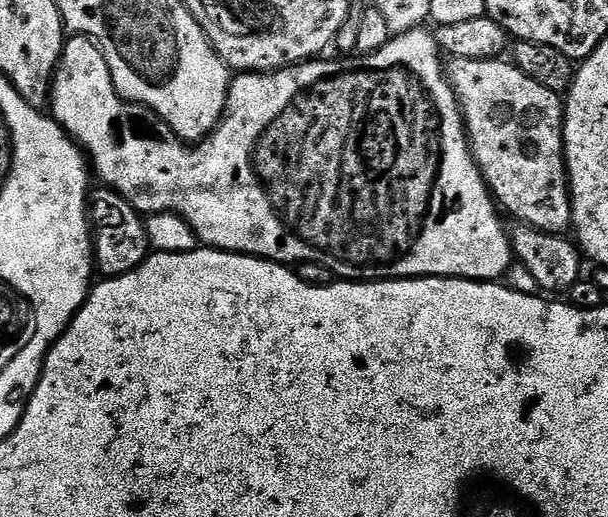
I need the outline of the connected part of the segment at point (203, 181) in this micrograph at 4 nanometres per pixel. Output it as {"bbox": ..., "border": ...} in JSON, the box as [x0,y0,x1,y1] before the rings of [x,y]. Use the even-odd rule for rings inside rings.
{"bbox":[51,27,515,283],"border":[[[420,27],[411,30],[409,33],[399,34],[390,39],[385,46],[375,50],[373,53],[349,55],[344,59],[337,59],[341,61],[314,59],[304,64],[290,65],[288,68],[281,68],[274,72],[242,72],[240,75],[234,76],[229,82],[229,94],[227,95],[227,103],[225,104],[225,114],[222,115],[217,128],[214,129],[208,137],[204,138],[200,143],[194,144],[192,147],[182,141],[176,133],[173,133],[169,124],[167,124],[154,109],[149,108],[148,105],[139,105],[122,99],[117,93],[115,83],[111,79],[111,71],[107,67],[107,59],[96,41],[92,41],[90,37],[78,37],[73,35],[66,40],[65,52],[61,55],[61,62],[57,64],[57,72],[53,74],[51,116],[58,125],[62,125],[63,128],[65,128],[66,133],[68,133],[87,154],[87,160],[91,166],[92,172],[95,174],[96,180],[97,177],[101,180],[98,182],[100,182],[102,186],[114,189],[116,193],[120,193],[123,200],[127,203],[131,203],[137,208],[137,212],[142,215],[176,213],[178,217],[184,219],[184,221],[193,228],[197,240],[202,246],[210,249],[224,249],[227,253],[248,253],[250,257],[261,257],[264,261],[280,261],[282,265],[288,265],[290,267],[298,267],[305,264],[305,262],[319,264],[329,269],[330,272],[333,273],[334,278],[344,279],[346,281],[403,281],[406,277],[463,277],[467,281],[488,281],[493,283],[498,279],[504,278],[514,264],[515,256],[513,248],[510,245],[510,234],[507,232],[507,226],[505,227],[504,223],[501,222],[502,214],[495,204],[493,194],[489,192],[489,186],[485,184],[485,176],[482,175],[481,169],[473,159],[473,154],[469,147],[469,139],[465,132],[465,118],[461,116],[461,105],[457,101],[453,86],[449,83],[447,69],[443,64],[443,54],[441,50],[437,48],[436,36],[434,36],[430,30],[428,33],[427,30],[428,28]]]}

